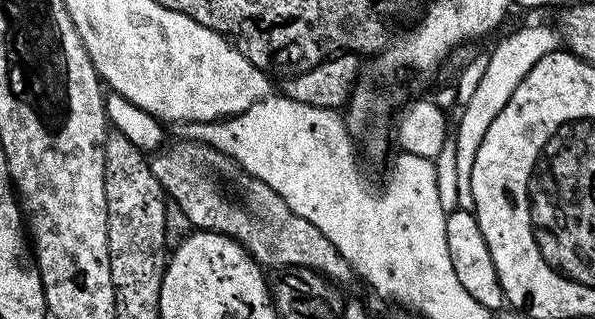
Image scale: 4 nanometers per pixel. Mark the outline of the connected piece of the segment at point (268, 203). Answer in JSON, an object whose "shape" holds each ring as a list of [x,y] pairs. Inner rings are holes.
{"shape":[[[178,140],[159,149],[150,158],[150,164],[166,196],[173,205],[175,200],[176,207],[187,216],[191,227],[232,237],[264,267],[296,265],[317,271],[336,283],[353,277],[351,264],[343,258],[341,251],[337,251],[309,219],[301,219],[269,183],[261,183],[261,179],[249,175],[249,171],[241,168],[232,157],[211,145]]]}

